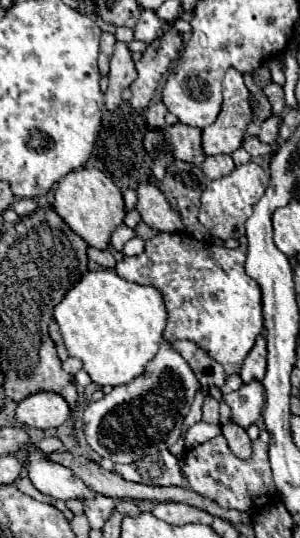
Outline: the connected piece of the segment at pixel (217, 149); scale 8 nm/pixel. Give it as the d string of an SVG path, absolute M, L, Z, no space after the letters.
M231 68L231 70L227 70L227 74L223 78L223 108L221 108L217 120L203 130L203 152L207 156L231 154L233 150L237 150L241 146L249 122L251 122L251 94L249 94L247 86L243 84L243 74Z

